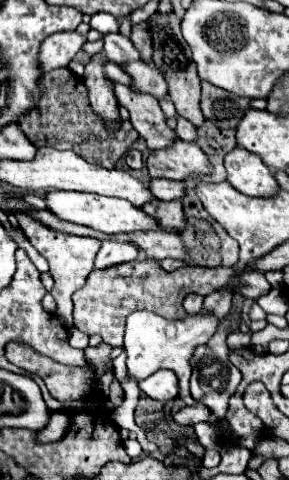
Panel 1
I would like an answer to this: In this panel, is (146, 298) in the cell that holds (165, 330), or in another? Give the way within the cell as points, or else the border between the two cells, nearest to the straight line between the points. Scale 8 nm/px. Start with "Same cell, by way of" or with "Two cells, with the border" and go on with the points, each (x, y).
Two cells, with the border (124, 346), (127, 318), (134, 311), (146, 310), (172, 321), (184, 320), (186, 315)

